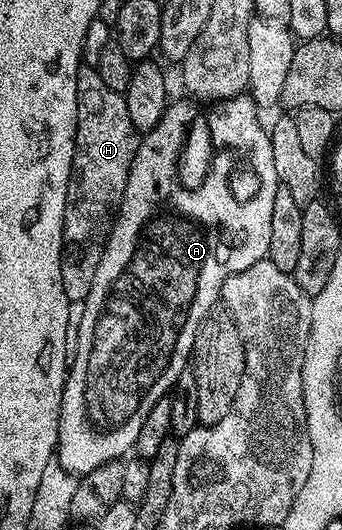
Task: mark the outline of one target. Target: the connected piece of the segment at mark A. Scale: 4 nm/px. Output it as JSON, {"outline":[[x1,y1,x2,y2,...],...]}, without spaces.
{"outline":[[235,97,233,99,223,99,221,101,211,102,203,111,198,111,199,104,194,101,186,101,190,103,174,103,171,102,167,106,164,117,160,117,160,121,156,124,152,130,145,132,141,136,138,144,138,152,136,157,132,161,130,166,130,172,128,173,128,185,124,189,124,201,120,205,118,210,118,216,114,218,114,228,110,231,110,236,106,242,106,248,104,249,104,257,100,257,100,265,96,269,96,278,92,281,92,289,88,293,84,306,81,308,82,320,77,320,76,323,76,343,78,339,78,348,73,348,72,362,68,367,68,374,66,376,66,384,64,385,64,393,62,394,62,404,58,412,60,413,60,421,58,422,58,449,56,452,56,458,60,465,67,470,68,473,81,477,88,473,91,473,94,469,104,465,106,462,112,462,114,460,121,460,123,456,133,448,136,437,140,437,140,425,144,425,144,417,148,417,148,413,152,409,152,405,156,405,156,401,167,398,168,392,173,388,174,382,180,377,180,373,187,370,188,364,192,359,192,352,194,350,194,342,198,336,198,326,204,321,204,317,208,317,210,311,215,310,219,306,222,297,222,286,224,281,228,281,228,277,232,273,240,273,244,269,248,269,248,265,256,265,256,261,267,258,270,254,268,249,268,240,272,233,272,201,276,198,276,189,280,186,278,178,276,177,276,165,272,162,272,145,270,144,270,136,265,126,261,127,258,124,258,118,260,118,260,112,257,107,254,106,253,99,249,97]]}

